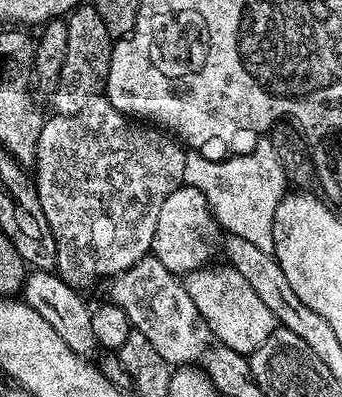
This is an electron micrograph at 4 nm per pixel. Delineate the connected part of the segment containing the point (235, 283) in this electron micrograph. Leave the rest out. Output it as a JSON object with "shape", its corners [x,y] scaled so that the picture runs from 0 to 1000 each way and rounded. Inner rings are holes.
{"shape":[[[678,673],[623,675],[573,678],[564,688],[538,690],[547,743],[558,743],[558,763],[582,773],[582,793],[594,793],[605,824],[617,824],[617,834],[652,866],[690,889],[734,892],[781,864],[789,844],[816,826],[804,793],[792,793],[769,753],[746,743],[734,713],[722,713],[699,683]]]}

